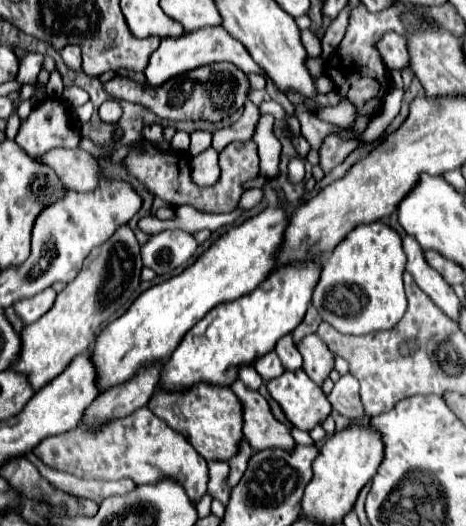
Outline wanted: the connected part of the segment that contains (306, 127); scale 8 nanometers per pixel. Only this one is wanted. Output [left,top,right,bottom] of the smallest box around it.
[284,89,354,165]

